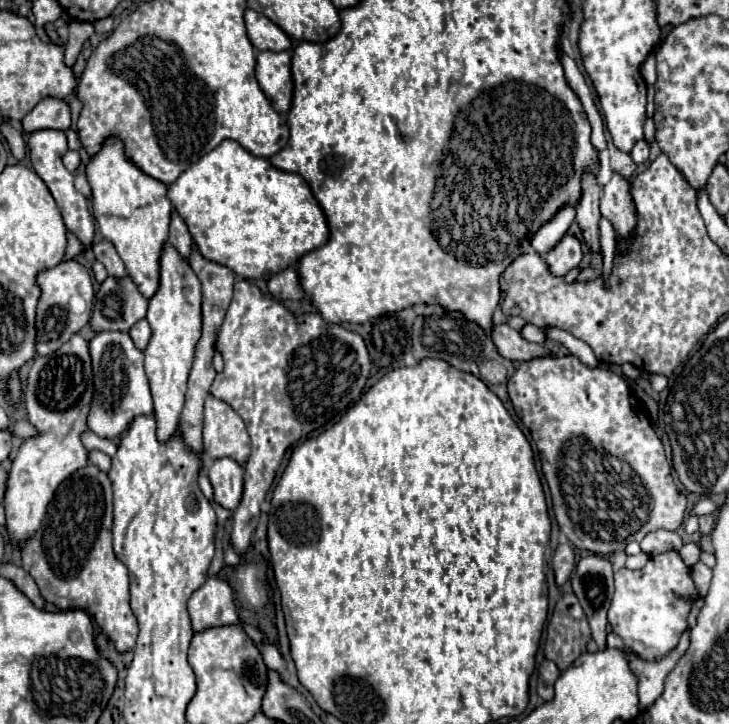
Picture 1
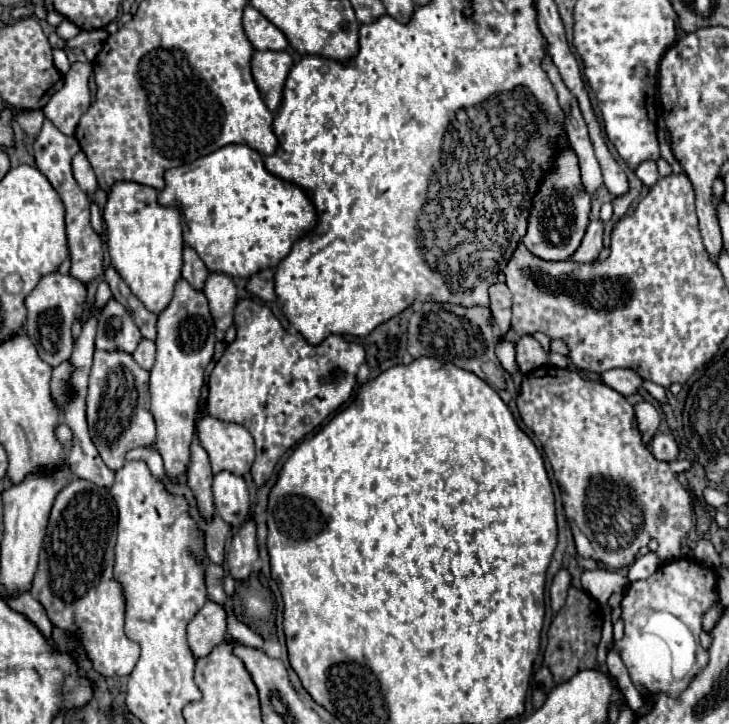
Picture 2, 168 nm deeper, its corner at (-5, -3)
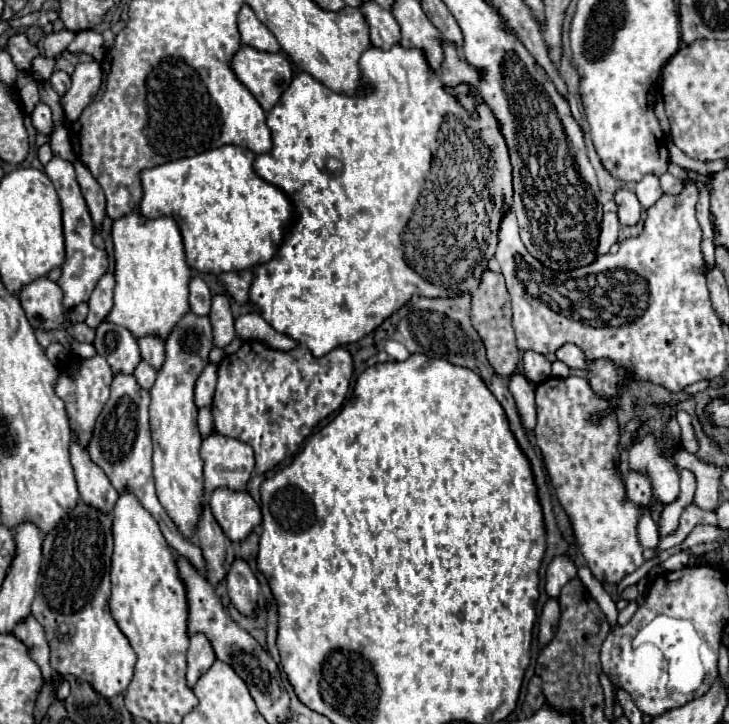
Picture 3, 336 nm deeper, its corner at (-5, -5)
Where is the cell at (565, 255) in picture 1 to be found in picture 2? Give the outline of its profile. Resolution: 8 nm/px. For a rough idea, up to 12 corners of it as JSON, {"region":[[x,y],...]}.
{"region":[[589,222],[571,260],[593,262],[603,248],[603,222]]}

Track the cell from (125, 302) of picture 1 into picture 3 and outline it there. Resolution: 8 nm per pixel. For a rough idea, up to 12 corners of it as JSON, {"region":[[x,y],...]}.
{"region":[[103,322],[93,346],[113,374],[133,374],[141,362],[127,328]]}

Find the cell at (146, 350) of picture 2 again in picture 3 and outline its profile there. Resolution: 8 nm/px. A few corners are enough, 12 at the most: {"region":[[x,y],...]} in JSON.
{"region":[[145,364],[137,366],[133,376],[143,390],[151,390],[157,372]]}

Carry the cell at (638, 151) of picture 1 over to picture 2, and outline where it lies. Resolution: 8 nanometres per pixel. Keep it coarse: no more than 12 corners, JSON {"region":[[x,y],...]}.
{"region":[[653,160],[639,164],[635,174],[647,186],[659,180],[659,172]]}

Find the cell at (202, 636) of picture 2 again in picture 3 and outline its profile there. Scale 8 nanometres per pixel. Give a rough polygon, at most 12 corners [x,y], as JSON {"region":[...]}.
{"region":[[203,634],[191,636],[187,686],[213,666],[215,652]]}

